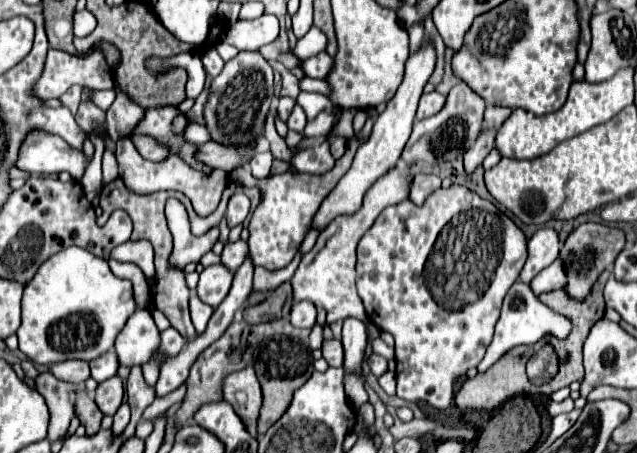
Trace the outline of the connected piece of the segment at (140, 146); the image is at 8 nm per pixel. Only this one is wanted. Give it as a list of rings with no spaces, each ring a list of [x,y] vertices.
[[[137,134],[137,136],[131,136],[131,140],[135,142],[135,148],[139,150],[139,154],[143,158],[147,158],[147,160],[161,162],[165,156],[169,156],[169,146],[167,144],[161,144],[159,140],[155,140],[151,136]]]

